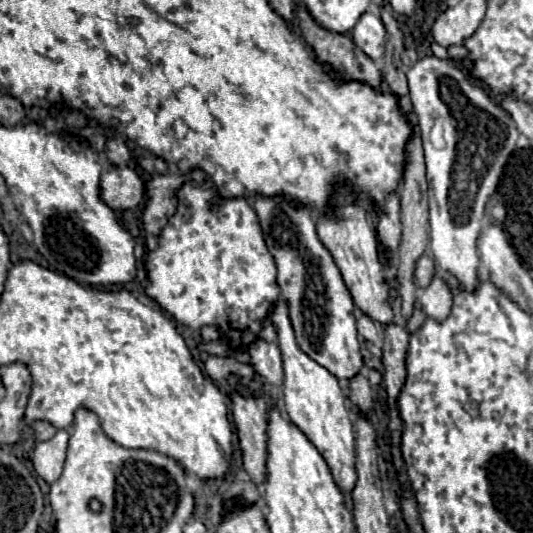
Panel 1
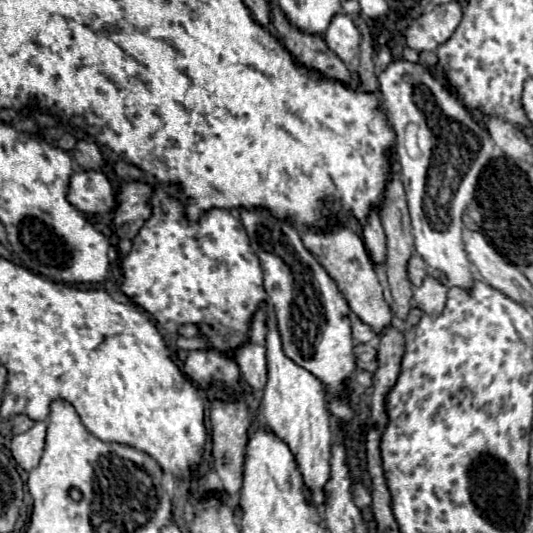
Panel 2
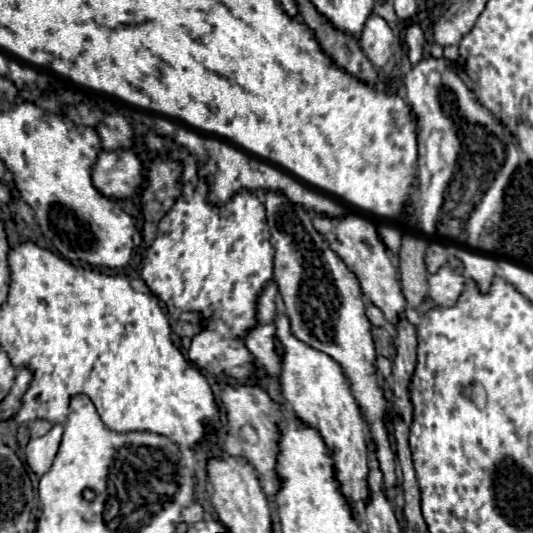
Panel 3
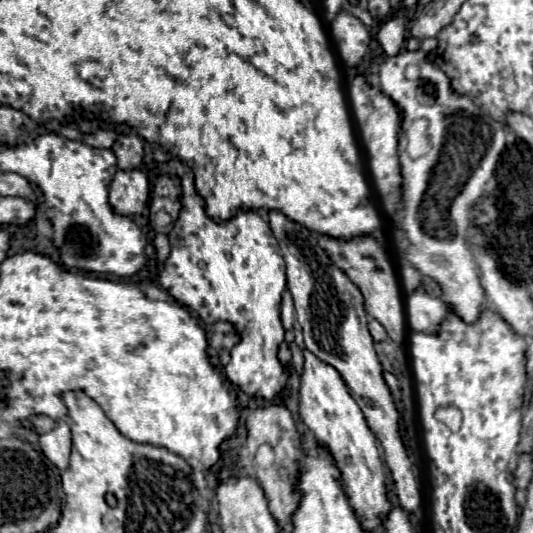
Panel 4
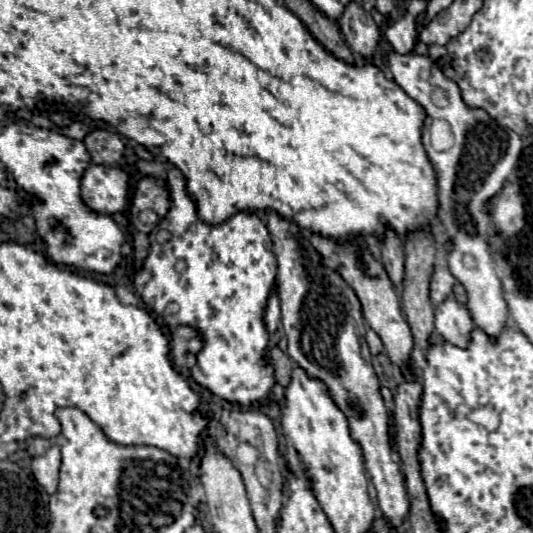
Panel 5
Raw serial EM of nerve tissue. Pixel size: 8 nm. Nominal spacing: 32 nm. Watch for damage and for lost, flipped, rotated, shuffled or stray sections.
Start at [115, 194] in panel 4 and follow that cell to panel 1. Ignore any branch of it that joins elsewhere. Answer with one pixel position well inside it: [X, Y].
[122, 189]

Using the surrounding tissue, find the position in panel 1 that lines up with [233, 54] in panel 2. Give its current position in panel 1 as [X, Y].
[250, 38]

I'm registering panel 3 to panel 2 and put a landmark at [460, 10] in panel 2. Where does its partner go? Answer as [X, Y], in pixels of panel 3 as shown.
[484, 1]

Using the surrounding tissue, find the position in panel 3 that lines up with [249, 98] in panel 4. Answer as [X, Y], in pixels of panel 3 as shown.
[235, 117]

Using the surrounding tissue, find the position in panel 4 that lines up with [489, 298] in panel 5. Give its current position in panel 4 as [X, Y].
[468, 291]

